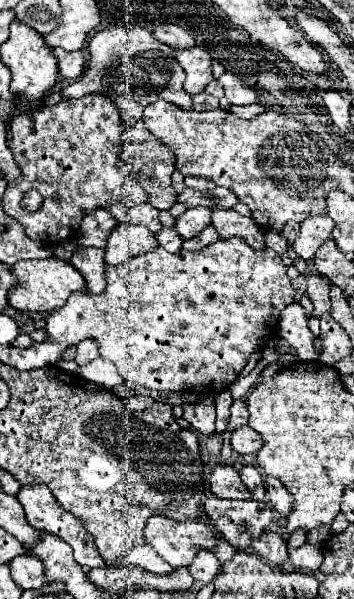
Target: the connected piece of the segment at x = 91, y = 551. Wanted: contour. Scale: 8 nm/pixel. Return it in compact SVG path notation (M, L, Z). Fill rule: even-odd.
M36 484L36 486L22 486L18 492L18 502L24 506L26 518L30 522L30 526L34 526L36 530L48 530L50 534L60 536L64 542L68 542L74 550L74 558L80 566L84 568L96 568L96 566L106 566L102 556L98 554L92 536L84 530L84 526L80 524L80 520L76 516L72 516L70 512L66 512L64 508L60 508L60 504L56 504L56 498L52 496L50 488L46 484Z

